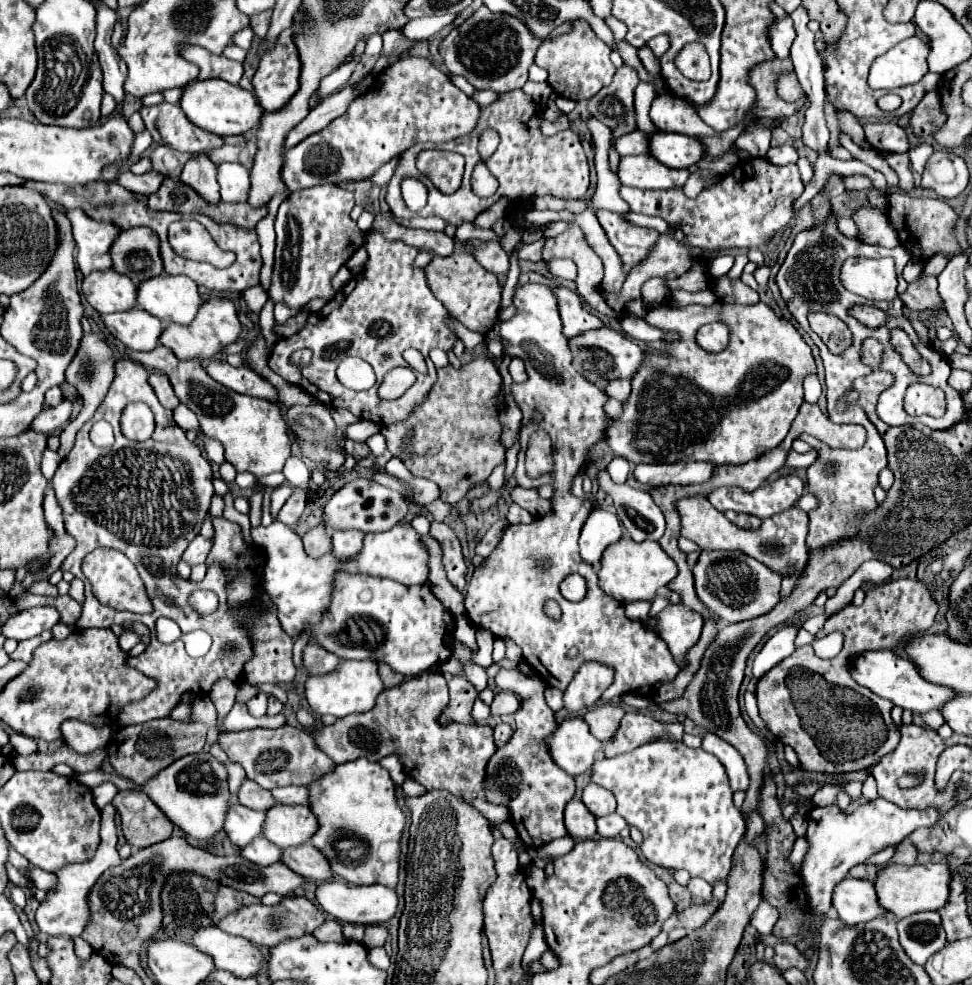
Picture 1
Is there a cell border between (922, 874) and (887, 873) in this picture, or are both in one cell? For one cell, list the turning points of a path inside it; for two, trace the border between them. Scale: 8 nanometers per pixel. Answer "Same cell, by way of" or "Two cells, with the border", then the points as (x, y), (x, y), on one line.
Same cell, by way of (904, 876)

